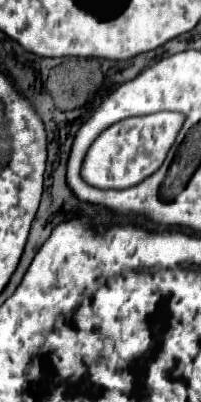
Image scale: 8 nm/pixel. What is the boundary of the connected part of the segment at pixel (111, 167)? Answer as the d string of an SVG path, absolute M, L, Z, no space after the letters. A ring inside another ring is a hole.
M161 111L145 117L131 117L111 125L97 137L83 161L81 171L85 181L99 189L127 189L141 183L163 165L177 131L183 125L183 119L185 117L181 117L181 113Z

